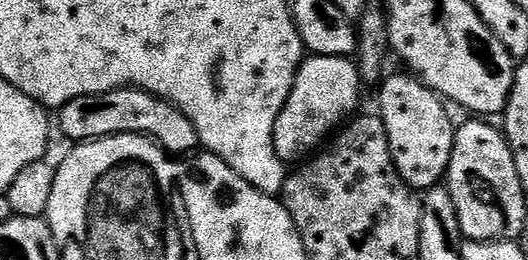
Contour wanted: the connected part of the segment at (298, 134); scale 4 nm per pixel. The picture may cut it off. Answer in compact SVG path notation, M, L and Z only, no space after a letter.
M309 55L296 69L296 81L276 119L274 150L278 158L285 162L299 161L309 155L307 152L311 148L319 149L357 111L355 108L360 100L360 88L360 69L351 59Z

